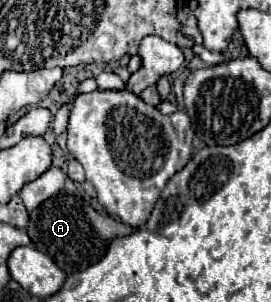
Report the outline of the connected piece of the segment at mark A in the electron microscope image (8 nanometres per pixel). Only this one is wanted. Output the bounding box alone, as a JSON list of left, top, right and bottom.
[27,191,133,275]

